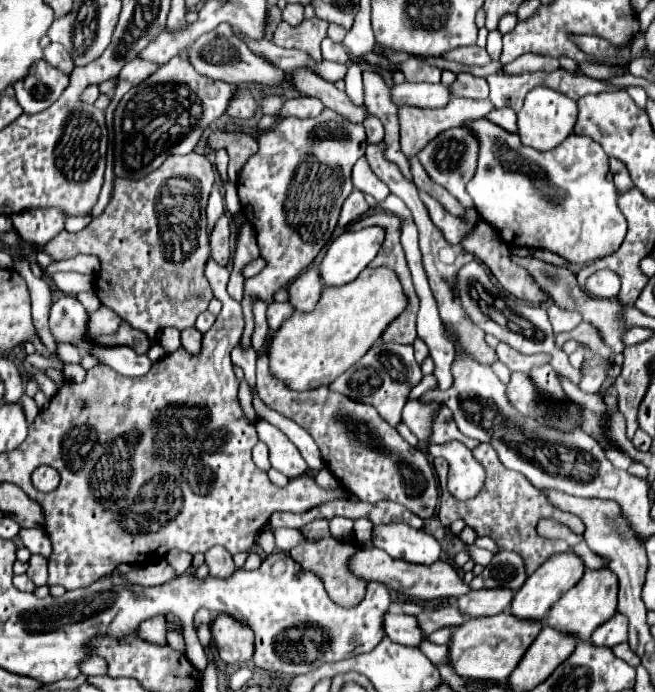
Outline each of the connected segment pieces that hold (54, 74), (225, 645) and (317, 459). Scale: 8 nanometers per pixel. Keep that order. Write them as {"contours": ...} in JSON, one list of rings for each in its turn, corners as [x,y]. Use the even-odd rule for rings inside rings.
{"contours":[[[[43,59],[41,63],[33,63],[33,71],[25,79],[19,79],[13,89],[25,113],[39,113],[53,105],[67,85],[69,77]]],[[[219,615],[211,627],[219,657],[233,665],[245,663],[253,657],[253,631],[249,625],[233,619],[231,615]]],[[[257,392],[253,394],[253,407],[255,407],[255,413],[261,413],[261,415],[265,417],[265,421],[269,421],[271,425],[279,427],[279,429],[297,445],[297,449],[301,451],[301,455],[303,455],[303,459],[307,461],[309,469],[319,471],[319,469],[325,467],[325,465],[323,465],[323,459],[321,459],[321,453],[319,453],[319,447],[315,445],[315,441],[313,441],[297,423],[293,423],[291,419],[279,415],[277,411],[265,407],[265,405],[261,403]]]]}

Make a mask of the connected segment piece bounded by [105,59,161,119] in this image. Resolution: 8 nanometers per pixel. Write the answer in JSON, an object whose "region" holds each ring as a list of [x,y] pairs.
{"region":[[[135,59],[131,63],[127,63],[121,73],[119,73],[119,83],[117,83],[117,89],[115,89],[115,95],[111,99],[111,105],[107,107],[107,119],[113,117],[113,111],[117,107],[117,103],[121,101],[121,97],[131,89],[135,87],[137,83],[145,81],[149,75],[153,75],[153,71],[157,71],[161,65],[159,63],[149,63],[147,59]]]}

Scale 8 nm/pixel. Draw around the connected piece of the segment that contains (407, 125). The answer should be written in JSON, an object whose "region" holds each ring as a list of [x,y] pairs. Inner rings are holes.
{"region":[[[451,99],[441,109],[417,109],[417,107],[401,107],[399,109],[399,121],[401,121],[401,153],[411,159],[417,157],[421,147],[429,143],[429,139],[435,139],[441,131],[447,131],[451,127],[463,127],[469,121],[485,117],[493,109],[493,103],[489,99],[475,101],[475,99]]]}

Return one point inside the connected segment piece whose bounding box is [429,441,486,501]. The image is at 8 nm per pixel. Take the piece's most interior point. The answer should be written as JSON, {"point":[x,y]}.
{"point":[466,476]}

